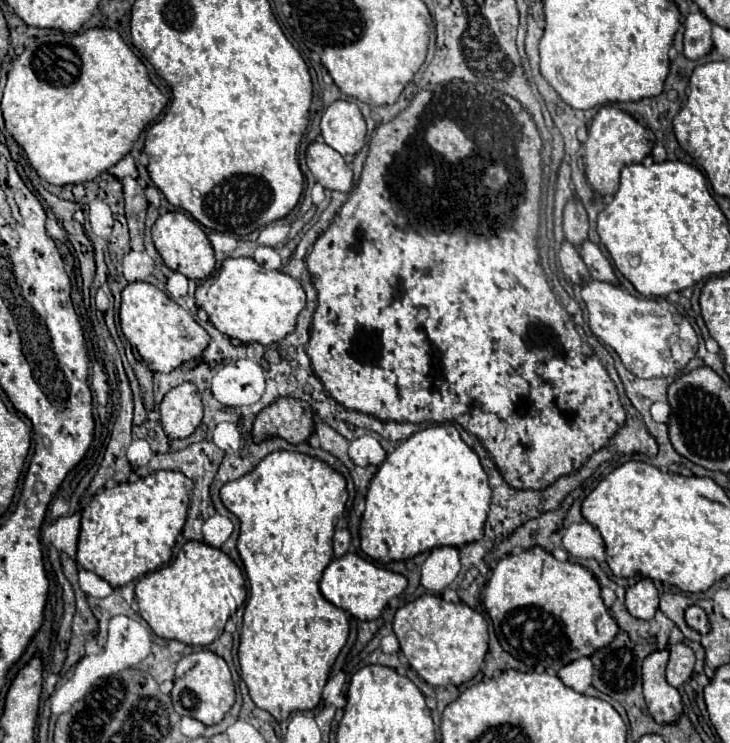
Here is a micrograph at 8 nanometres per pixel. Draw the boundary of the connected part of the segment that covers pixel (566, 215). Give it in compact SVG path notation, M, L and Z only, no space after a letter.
M573 198L565 204L563 210L563 230L565 230L565 238L573 244L573 246L581 246L581 242L587 238L587 230L589 230L589 222L587 222L587 212L581 204L579 198Z

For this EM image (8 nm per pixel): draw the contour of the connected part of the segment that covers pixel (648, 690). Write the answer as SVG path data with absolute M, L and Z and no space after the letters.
M655 650L643 660L643 694L651 716L659 724L675 722L683 710L681 694L665 680L667 658L667 650Z

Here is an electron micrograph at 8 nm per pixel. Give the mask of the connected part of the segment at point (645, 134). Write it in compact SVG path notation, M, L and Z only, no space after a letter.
M603 106L591 126L589 126L589 136L583 144L583 164L585 164L585 176L591 184L591 188L599 194L615 194L619 188L619 174L621 168L633 162L643 162L643 158L651 152L653 148L653 134L649 128L641 126L631 114L613 108L613 106Z

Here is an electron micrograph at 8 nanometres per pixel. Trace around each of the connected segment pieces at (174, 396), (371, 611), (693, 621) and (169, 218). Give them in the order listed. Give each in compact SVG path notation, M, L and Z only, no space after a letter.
M183 382L167 392L159 404L161 424L169 438L183 440L191 436L203 418L201 396L191 382Z
M345 554L343 558L333 558L331 564L325 568L321 578L321 594L335 604L337 608L349 612L351 616L367 622L375 620L383 608L389 604L391 598L399 596L407 588L407 580L401 574L385 570L371 560L365 560L357 554Z
M689 606L689 608L685 610L685 622L687 622L693 630L697 630L699 634L707 634L707 632L711 630L709 620L707 620L707 614L705 614L705 610L703 610L701 606Z
M165 212L161 214L153 224L153 242L157 252L161 254L167 268L181 272L187 278L203 280L207 278L215 268L215 256L213 248L205 236L205 232L199 228L195 220L191 220L185 212Z

